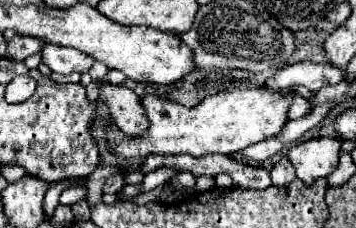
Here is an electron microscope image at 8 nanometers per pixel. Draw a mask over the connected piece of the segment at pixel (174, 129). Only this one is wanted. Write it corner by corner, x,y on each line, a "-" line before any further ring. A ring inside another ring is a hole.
251,88
251,90
233,90
233,92
219,92
215,96
207,96
193,108
187,108
157,94
143,96
141,104
149,120
149,128
145,134
127,136
113,122
105,124
111,154
119,158
135,158
135,156
147,158
149,154
163,154
163,156
167,154
205,156
211,152
233,154
269,136
279,134
283,124
287,122
287,108
291,104
291,98
287,96
283,98
277,90
269,88

